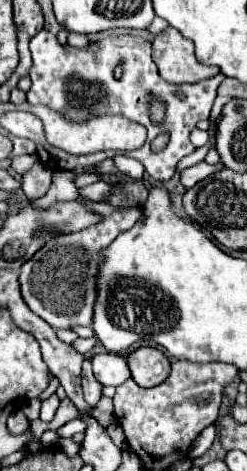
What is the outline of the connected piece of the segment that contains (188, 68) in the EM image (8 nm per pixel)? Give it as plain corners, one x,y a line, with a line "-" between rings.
167,28
153,40
153,60
159,68
159,76
169,84
199,82
217,76
217,66
199,64
195,58
195,46
189,38
183,38
179,30

